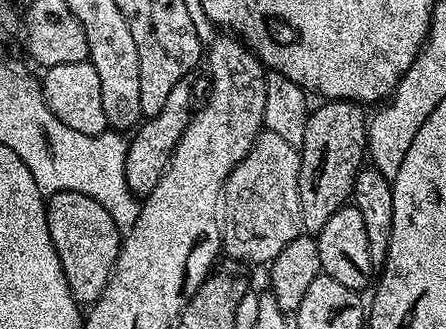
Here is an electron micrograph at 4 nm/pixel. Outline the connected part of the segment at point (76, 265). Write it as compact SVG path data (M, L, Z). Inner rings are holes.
M79 191L48 194L45 218L63 275L71 287L71 295L82 306L92 305L99 295L103 295L103 287L107 287L111 279L113 264L121 250L123 233L117 230L120 229L119 222L111 219L111 215L98 201L91 199L91 195L83 195Z

